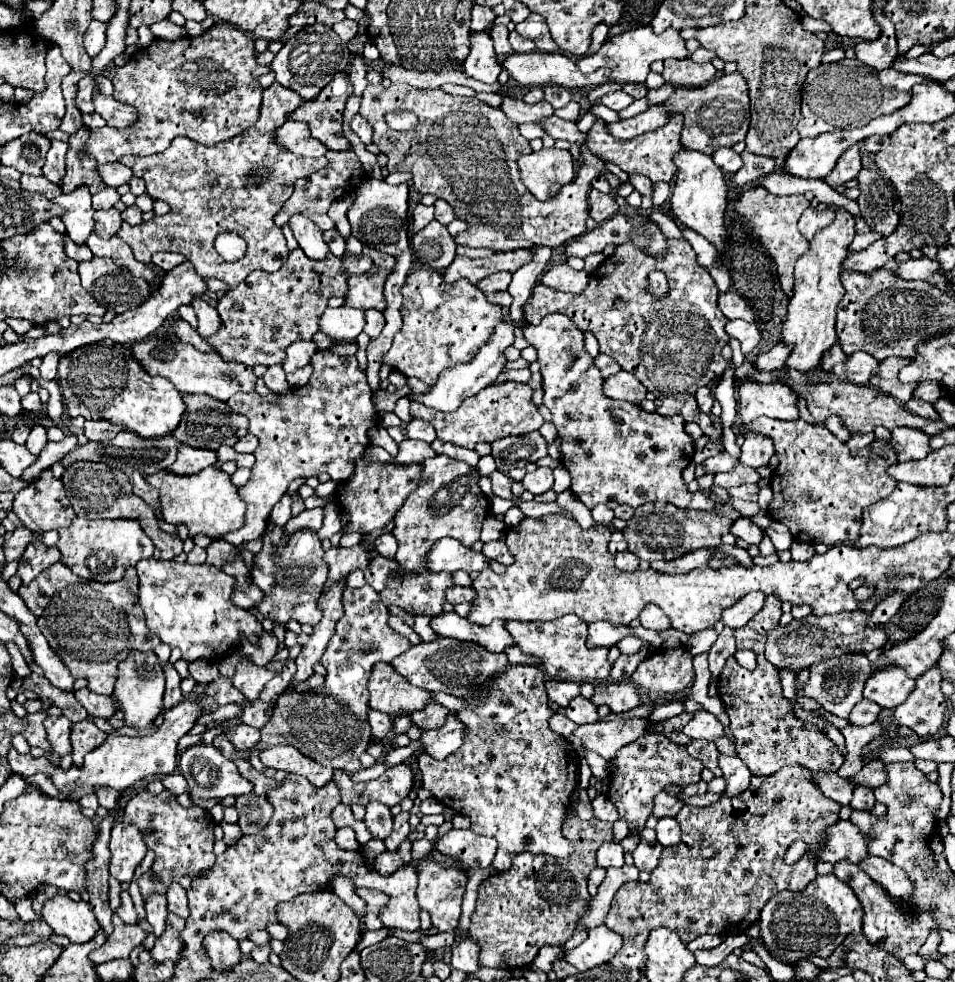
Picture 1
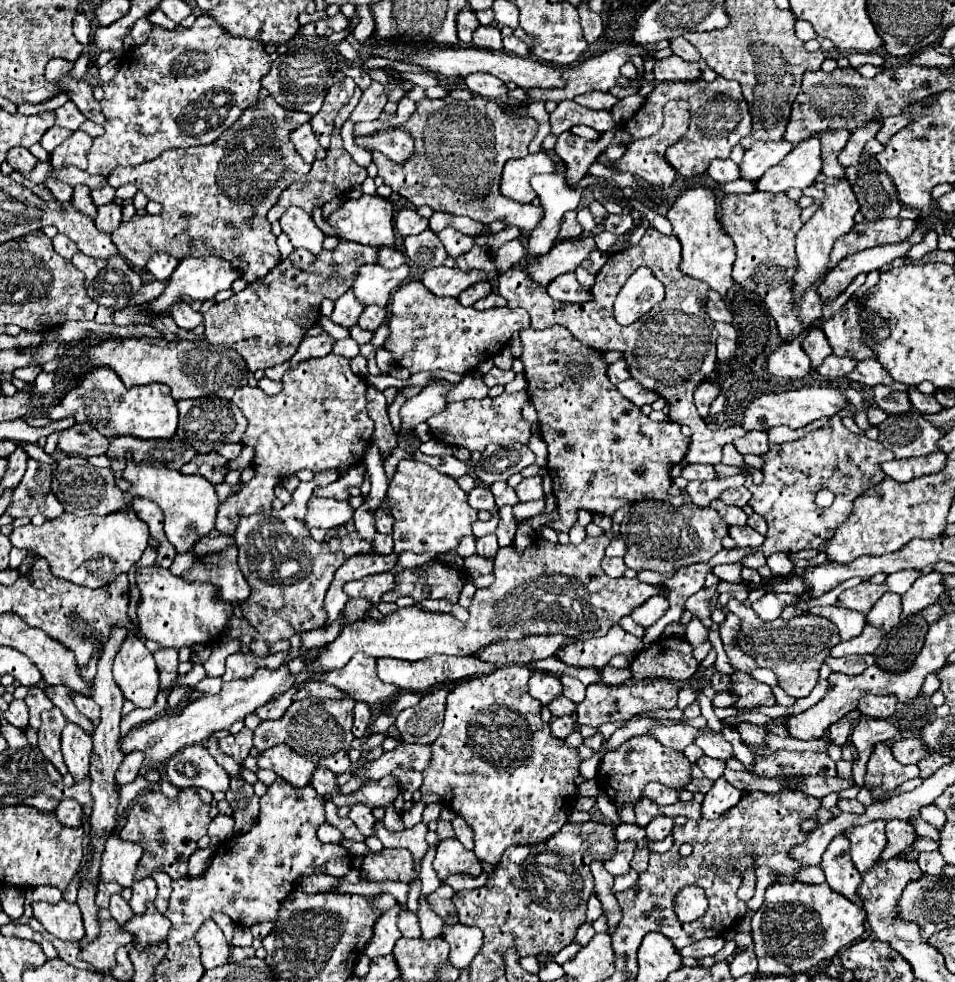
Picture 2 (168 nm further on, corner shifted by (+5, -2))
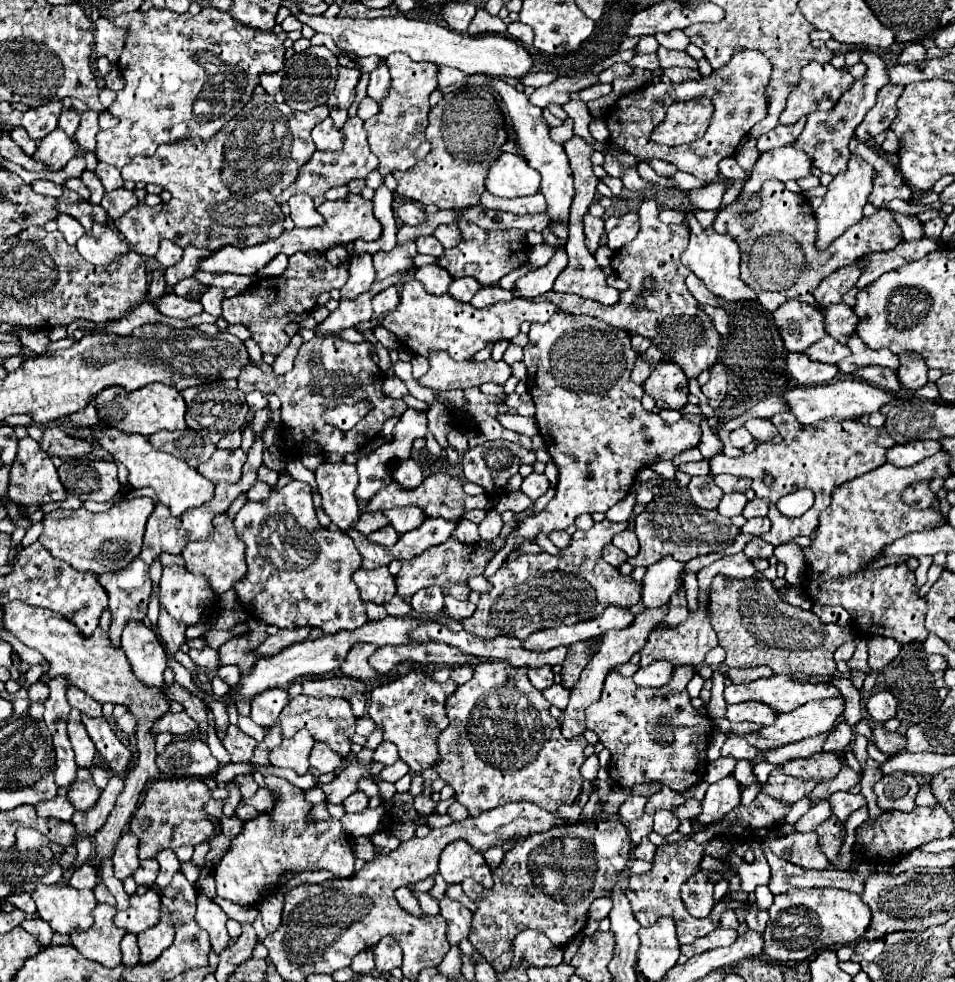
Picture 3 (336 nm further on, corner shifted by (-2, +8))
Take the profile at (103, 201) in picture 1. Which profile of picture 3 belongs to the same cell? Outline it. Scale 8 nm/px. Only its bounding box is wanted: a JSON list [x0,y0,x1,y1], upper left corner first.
[94,162,124,192]

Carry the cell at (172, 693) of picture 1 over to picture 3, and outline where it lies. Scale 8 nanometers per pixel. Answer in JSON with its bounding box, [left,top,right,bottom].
[158,612,186,658]

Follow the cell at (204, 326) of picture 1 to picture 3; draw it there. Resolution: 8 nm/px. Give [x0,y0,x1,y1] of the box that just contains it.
[158,292,204,320]

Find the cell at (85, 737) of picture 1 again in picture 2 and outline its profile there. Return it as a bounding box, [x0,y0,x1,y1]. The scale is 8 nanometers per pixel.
[61,724,93,780]

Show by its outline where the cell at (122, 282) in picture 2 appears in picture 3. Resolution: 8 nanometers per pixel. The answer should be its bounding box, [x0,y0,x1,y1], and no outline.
[76,224,130,266]

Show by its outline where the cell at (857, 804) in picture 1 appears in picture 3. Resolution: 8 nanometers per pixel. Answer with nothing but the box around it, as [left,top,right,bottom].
[830,792,866,822]

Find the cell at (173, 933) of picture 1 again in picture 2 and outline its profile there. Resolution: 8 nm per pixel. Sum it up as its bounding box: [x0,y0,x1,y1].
[123,902,171,950]

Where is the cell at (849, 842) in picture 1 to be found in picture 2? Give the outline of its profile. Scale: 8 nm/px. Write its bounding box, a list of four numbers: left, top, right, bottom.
[845,820,887,874]

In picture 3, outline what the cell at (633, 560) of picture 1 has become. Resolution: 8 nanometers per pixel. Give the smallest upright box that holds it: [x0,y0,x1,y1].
[602,544,628,568]

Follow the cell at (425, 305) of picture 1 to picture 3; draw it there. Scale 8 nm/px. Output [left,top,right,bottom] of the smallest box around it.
[382,280,558,362]

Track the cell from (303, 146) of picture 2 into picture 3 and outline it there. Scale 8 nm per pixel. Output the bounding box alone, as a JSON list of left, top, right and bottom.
[312,118,342,150]

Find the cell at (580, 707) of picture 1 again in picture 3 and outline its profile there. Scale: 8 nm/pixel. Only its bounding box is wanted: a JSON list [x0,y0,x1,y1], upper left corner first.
[544,684,570,710]

